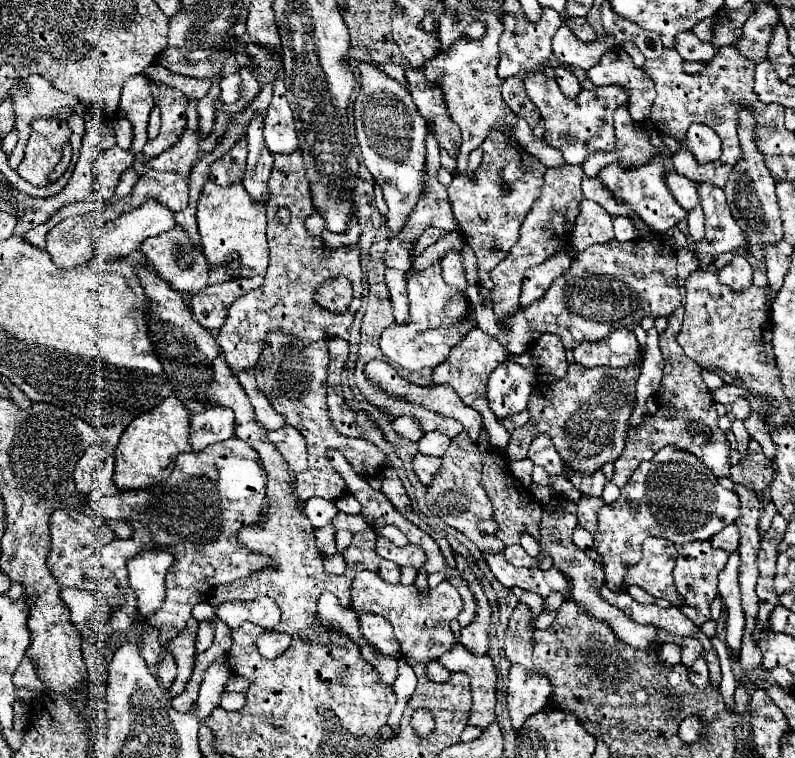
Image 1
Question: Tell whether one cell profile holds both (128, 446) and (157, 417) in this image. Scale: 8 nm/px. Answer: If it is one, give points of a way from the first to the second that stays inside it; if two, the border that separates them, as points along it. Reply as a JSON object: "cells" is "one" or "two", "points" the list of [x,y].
{"cells":"one","points":[[144,429]]}

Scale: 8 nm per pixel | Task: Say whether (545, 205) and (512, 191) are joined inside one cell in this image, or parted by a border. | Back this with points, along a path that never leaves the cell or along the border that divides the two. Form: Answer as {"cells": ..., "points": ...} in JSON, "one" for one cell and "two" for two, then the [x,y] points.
{"cells":"two","points":[[510,250],[518,242],[520,228],[528,212],[533,208],[538,196],[541,196],[544,187],[544,174],[547,168]]}

